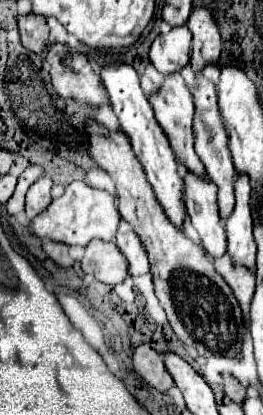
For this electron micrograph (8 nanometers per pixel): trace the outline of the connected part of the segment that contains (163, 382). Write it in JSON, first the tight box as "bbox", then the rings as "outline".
{"bbox":[133,345,175,393],"outline":[[[139,345],[135,349],[133,367],[145,383],[149,383],[153,389],[157,389],[161,393],[167,393],[175,385],[173,377],[169,375],[169,371],[163,363],[161,353],[157,353],[151,345]]]}

